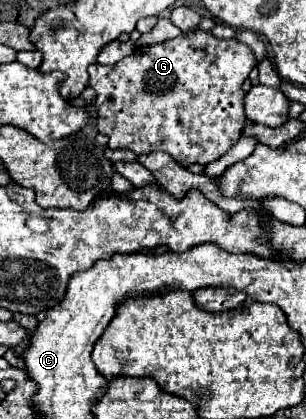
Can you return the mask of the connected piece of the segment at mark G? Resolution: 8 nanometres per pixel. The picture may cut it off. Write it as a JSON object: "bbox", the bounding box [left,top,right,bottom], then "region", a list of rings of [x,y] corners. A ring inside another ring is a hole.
{"bbox":[89,31,255,167],"region":[[[191,31],[191,33],[181,33],[179,37],[175,39],[169,39],[169,41],[163,41],[159,45],[151,45],[151,47],[137,47],[133,51],[133,55],[125,57],[123,61],[111,65],[111,67],[105,67],[105,65],[99,65],[99,63],[93,63],[89,67],[89,87],[95,89],[95,107],[97,107],[97,119],[95,119],[95,125],[97,125],[97,131],[107,135],[109,137],[109,147],[111,149],[131,149],[135,151],[137,155],[147,155],[147,153],[155,153],[155,151],[165,151],[169,153],[179,165],[187,167],[191,163],[199,163],[199,165],[207,165],[215,159],[219,159],[221,155],[225,155],[241,137],[241,131],[243,131],[243,125],[247,123],[247,117],[243,113],[243,81],[247,79],[249,71],[255,67],[255,55],[253,51],[237,41],[237,39],[217,39],[215,35],[211,35],[209,31]]]}

